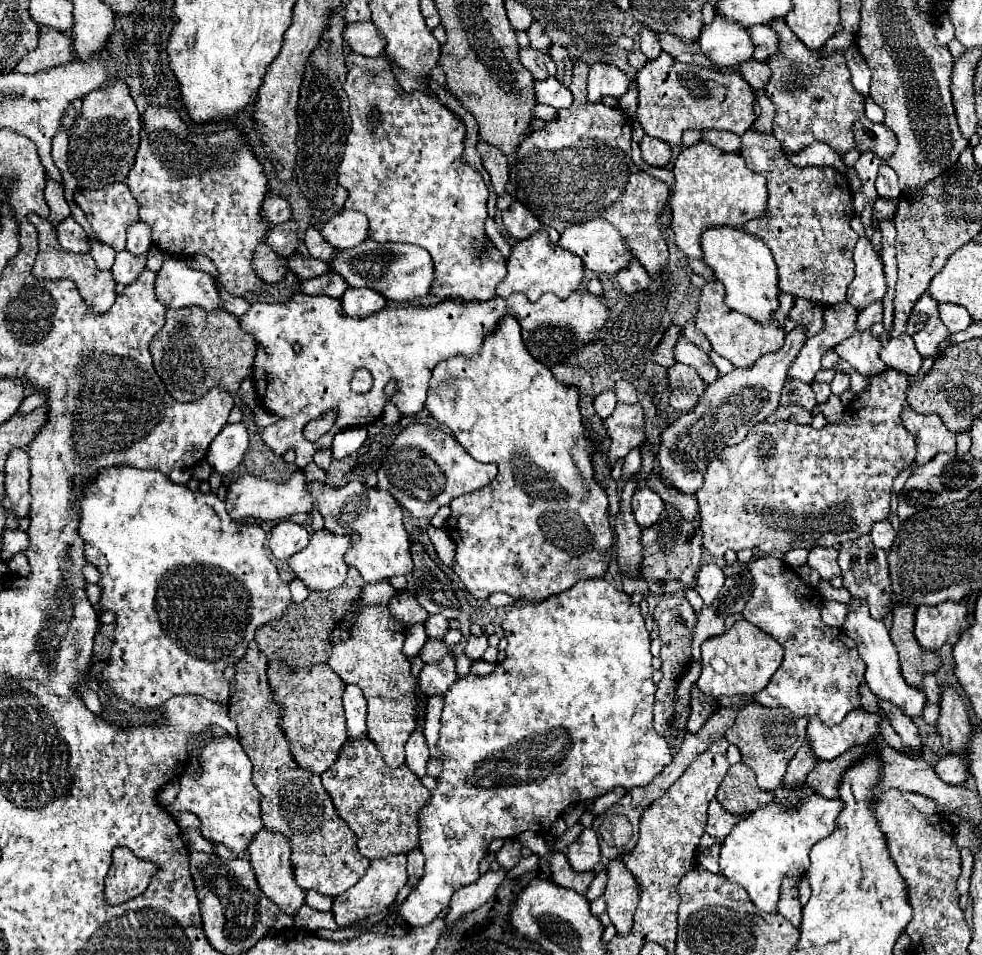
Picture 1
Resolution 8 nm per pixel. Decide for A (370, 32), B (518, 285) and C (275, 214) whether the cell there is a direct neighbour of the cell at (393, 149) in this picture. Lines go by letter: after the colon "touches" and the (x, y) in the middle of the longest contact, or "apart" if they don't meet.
A: touches (364, 55)
B: touches (502, 279)
C: apart

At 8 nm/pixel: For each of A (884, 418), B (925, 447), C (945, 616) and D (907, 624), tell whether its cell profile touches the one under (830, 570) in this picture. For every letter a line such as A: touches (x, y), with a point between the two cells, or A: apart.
A: touches (823, 546)
B: apart
C: apart
D: apart

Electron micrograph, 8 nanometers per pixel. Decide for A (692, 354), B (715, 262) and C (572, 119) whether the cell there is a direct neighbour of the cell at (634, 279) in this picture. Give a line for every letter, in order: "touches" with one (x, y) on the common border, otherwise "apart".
A: apart
B: apart
C: touches (642, 266)

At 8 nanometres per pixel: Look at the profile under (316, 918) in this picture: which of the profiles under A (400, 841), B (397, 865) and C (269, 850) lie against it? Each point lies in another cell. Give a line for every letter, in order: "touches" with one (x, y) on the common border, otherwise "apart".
A: apart
B: touches (334, 918)
C: touches (298, 910)

